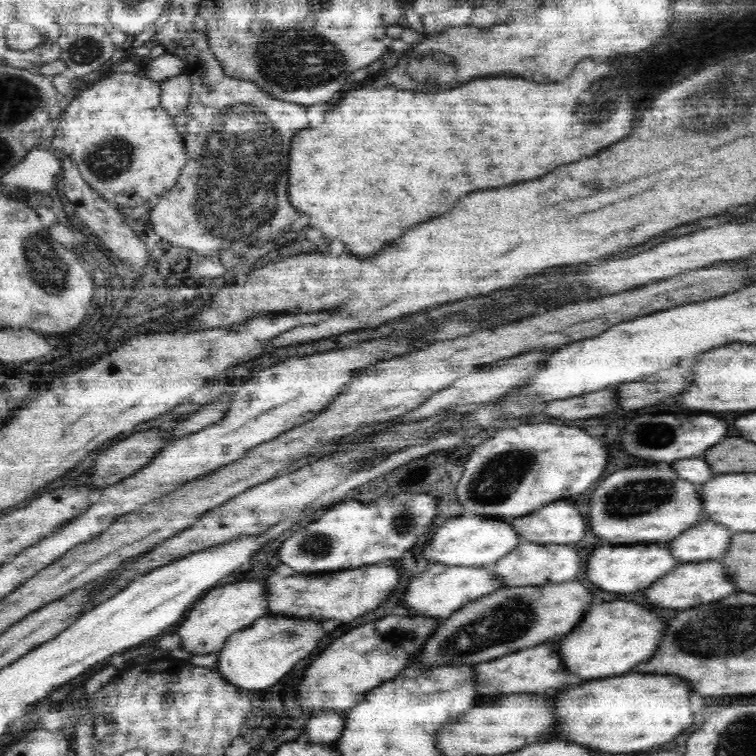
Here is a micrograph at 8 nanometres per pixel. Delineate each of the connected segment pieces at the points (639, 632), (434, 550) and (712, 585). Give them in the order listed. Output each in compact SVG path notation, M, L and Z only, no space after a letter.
M604 602L590 608L584 622L578 624L576 630L572 630L558 644L558 652L564 660L564 668L568 669L570 674L580 676L584 681L616 676L632 670L640 662L650 660L662 642L664 628L666 624L656 612L636 602Z
M464 514L450 518L434 532L422 556L426 556L431 562L448 566L490 567L506 554L510 554L522 542L522 538L514 530L512 521L500 522L490 517L484 518L482 515Z
M694 562L694 564L682 564L672 574L668 574L666 578L662 576L654 584L650 584L650 588L646 590L646 598L654 606L690 608L690 606L720 600L720 598L730 596L734 592L736 592L736 586L734 586L734 582L730 582L724 576L724 568L720 562Z

